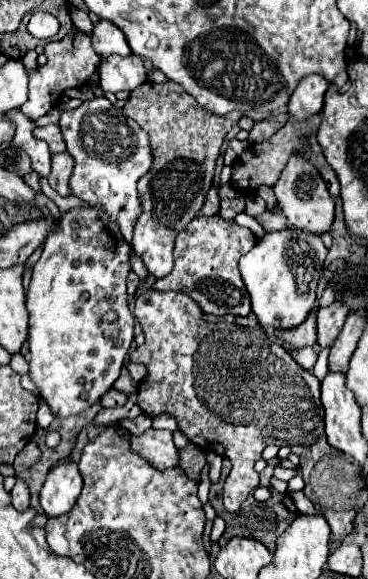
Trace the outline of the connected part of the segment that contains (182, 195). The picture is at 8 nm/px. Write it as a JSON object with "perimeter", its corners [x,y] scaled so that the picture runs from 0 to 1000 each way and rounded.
{"perimeter":[[[454,136],[448,143],[405,143],[405,140],[389,143],[367,157],[356,157],[351,174],[340,178],[340,185],[329,192],[334,192],[334,199],[367,206],[378,212],[378,219],[389,219],[389,226],[399,226],[405,247],[410,247],[410,257],[416,257],[410,295],[399,295],[399,302],[378,309],[378,323],[372,323],[378,326],[378,344],[383,344],[383,375],[367,385],[356,423],[367,430],[367,437],[389,447],[405,472],[421,475],[421,478],[443,478],[470,465],[470,420],[476,420],[476,409],[481,409],[486,399],[497,399],[497,392],[514,389],[514,382],[546,361],[568,326],[579,323],[584,282],[590,282],[590,271],[601,264],[606,240],[617,237],[628,219],[649,212],[660,195],[655,192],[628,192],[606,202],[579,199],[579,195],[546,188],[535,181],[535,174],[514,161],[503,161],[503,154],[492,147],[481,147],[465,136]]]}

